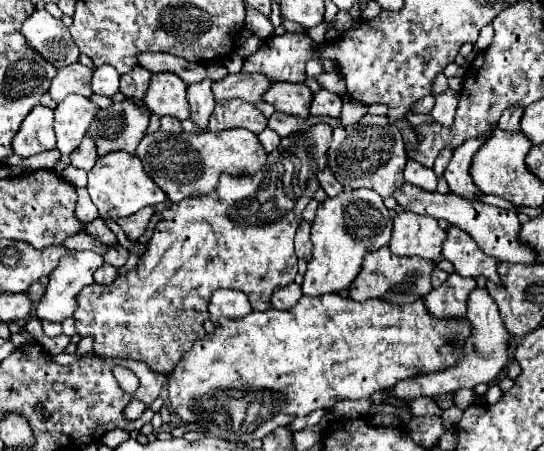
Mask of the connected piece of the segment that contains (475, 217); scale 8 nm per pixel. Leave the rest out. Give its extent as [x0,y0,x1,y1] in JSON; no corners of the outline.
[392,183,528,265]

